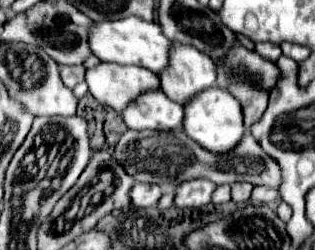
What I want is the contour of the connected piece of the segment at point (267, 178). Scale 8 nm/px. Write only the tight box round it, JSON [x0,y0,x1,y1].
[116,128,282,192]

